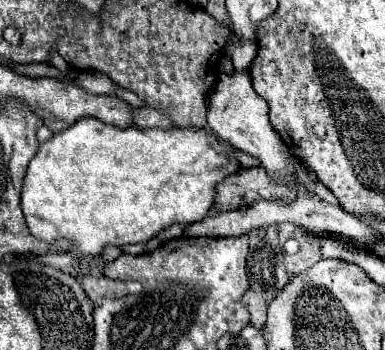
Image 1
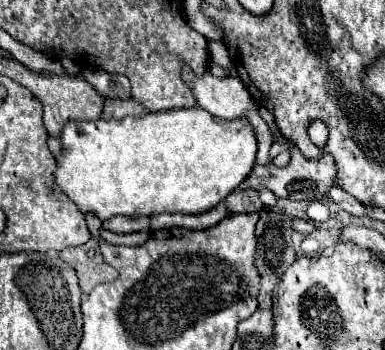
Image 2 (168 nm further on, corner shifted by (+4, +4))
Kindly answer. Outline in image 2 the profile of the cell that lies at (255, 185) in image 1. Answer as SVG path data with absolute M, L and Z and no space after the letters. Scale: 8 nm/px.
M294 149L292 159L286 167L276 167L274 163L268 165L254 165L252 173L246 179L248 187L260 189L268 187L278 199L292 199L292 201L314 201L314 199L324 199L330 191L330 187L336 185L336 165L334 159L324 153L320 159L306 159L300 155L298 149Z

